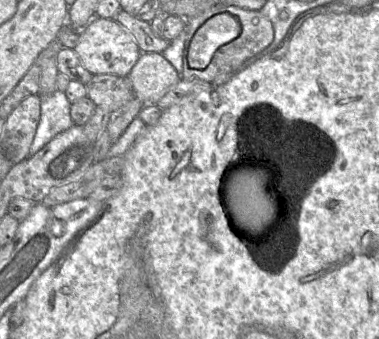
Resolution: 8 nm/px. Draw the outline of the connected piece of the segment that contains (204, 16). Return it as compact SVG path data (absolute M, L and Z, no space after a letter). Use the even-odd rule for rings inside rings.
M216 5L196 16L186 18L186 32L187 38L185 41L183 52L182 78L185 80L199 79L206 82L213 82L218 76L227 74L235 70L246 60L254 57L255 55L263 51L266 47L268 47L274 38L274 28L272 22L260 11L246 10L234 5ZM221 13L229 13L239 20L241 25L240 35L231 42L219 47L214 53L209 65L205 69L197 70L191 68L187 61L187 53L190 46L190 41L194 33L207 20Z

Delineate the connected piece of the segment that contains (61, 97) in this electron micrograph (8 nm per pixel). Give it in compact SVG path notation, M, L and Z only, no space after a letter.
M55 90L41 96L40 121L30 146L32 156L50 142L56 135L74 125L70 115L71 103L65 92Z

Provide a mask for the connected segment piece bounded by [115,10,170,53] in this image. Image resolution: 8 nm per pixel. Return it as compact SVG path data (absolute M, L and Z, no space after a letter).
M120 10L115 20L122 25L136 41L142 53L163 53L170 41L157 37L149 22L140 20L124 10Z

